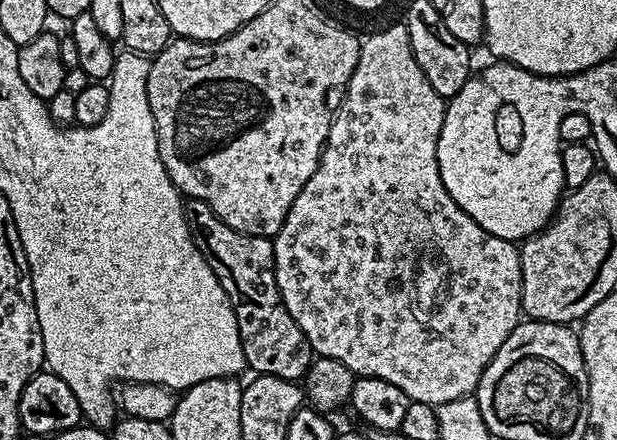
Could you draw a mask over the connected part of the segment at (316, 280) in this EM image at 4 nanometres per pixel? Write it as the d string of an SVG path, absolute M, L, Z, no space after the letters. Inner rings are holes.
M398 21L361 40L356 69L346 83L344 94L346 96L342 104L333 112L326 148L322 151L316 173L308 177L308 185L300 189L300 197L292 201L292 209L288 209L284 225L273 236L276 285L288 313L292 313L292 321L296 321L296 325L300 325L306 334L310 350L315 356L340 361L348 365L348 369L352 369L358 377L367 375L380 377L380 381L392 381L392 385L404 389L413 402L429 403L436 409L441 403L456 401L477 392L484 369L488 369L500 345L504 345L512 329L516 329L523 318L519 248L511 240L501 239L480 229L480 225L476 225L476 221L472 221L472 217L468 217L468 213L464 213L464 209L452 201L448 189L444 189L436 149L440 141L440 129L444 125L447 100L436 93L432 85L428 85L428 77L424 77L424 69L420 69L412 53L412 41L408 37L405 22Z

